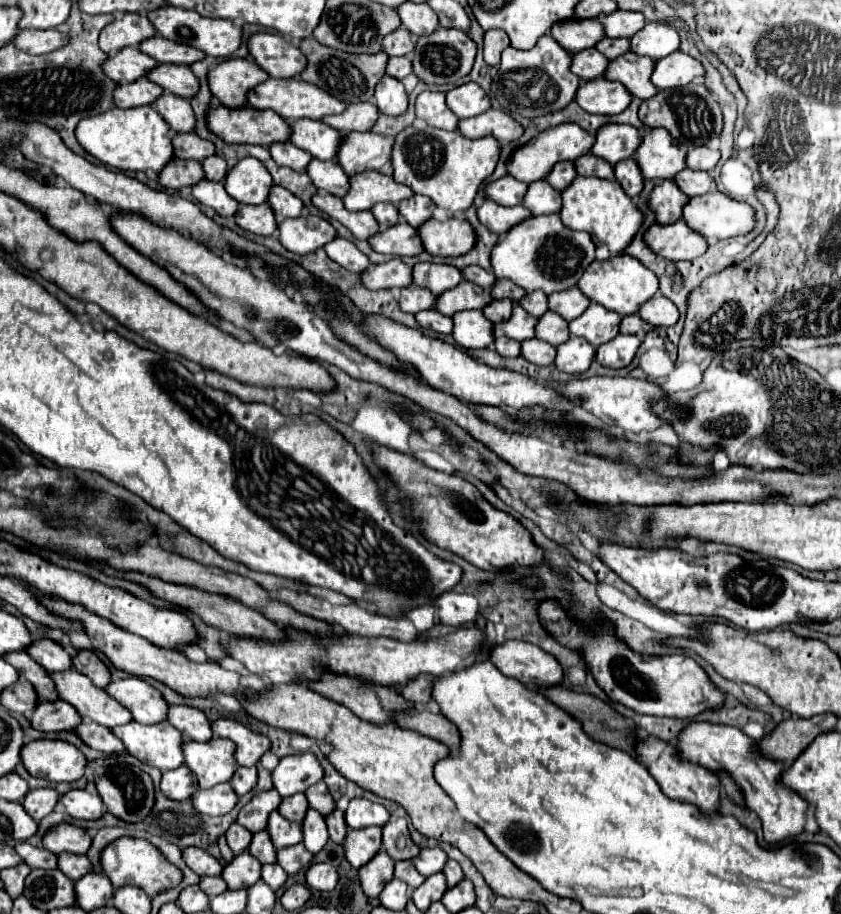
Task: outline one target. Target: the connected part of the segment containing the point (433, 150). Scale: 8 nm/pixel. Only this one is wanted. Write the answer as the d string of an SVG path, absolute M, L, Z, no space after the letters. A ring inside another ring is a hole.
M412 125L396 135L392 165L396 183L408 185L414 193L430 197L438 207L446 209L450 217L460 217L478 195L484 179L488 179L498 163L500 143L492 137L466 139L460 131L442 131L430 125ZM412 143L412 161L410 161Z

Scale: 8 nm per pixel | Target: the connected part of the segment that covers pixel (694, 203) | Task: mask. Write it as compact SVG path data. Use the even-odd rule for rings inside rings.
M720 191L692 197L684 207L684 221L700 235L714 241L748 235L756 223L754 209L748 203L736 201Z

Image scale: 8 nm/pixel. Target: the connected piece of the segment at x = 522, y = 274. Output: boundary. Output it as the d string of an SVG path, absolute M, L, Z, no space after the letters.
M538 215L522 221L520 225L512 227L506 235L500 237L496 247L492 249L492 269L498 279L510 279L514 285L530 291L544 291L546 295L554 291L564 291L566 287L574 287L584 273L584 269L594 261L594 243L588 233L584 231L570 231L560 221L560 215Z

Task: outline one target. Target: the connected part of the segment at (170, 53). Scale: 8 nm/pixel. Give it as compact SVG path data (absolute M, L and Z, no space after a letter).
M160 35L140 43L140 51L150 55L152 59L156 59L158 63L174 63L174 65L192 65L192 63L202 61L206 57L196 47L174 43L174 41L162 39Z

